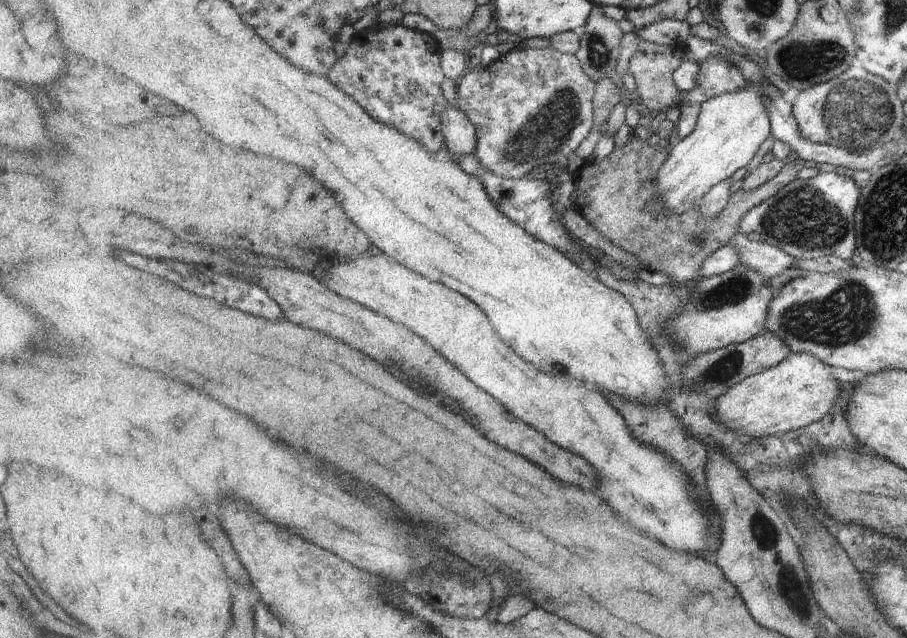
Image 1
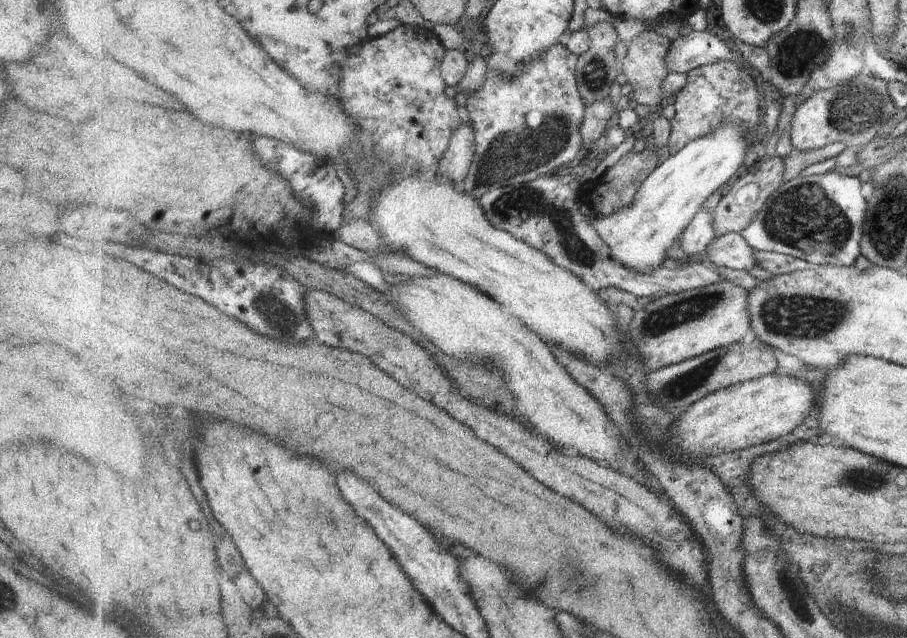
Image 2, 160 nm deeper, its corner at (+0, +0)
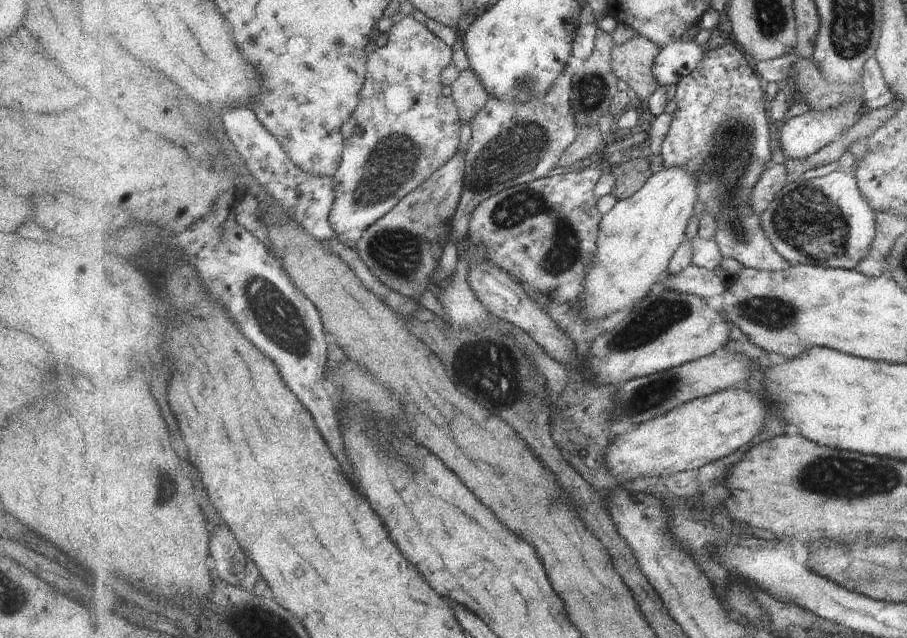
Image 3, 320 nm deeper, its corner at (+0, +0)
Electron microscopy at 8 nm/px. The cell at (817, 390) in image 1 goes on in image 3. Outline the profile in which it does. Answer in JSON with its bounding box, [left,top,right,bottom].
[605,388,769,485]

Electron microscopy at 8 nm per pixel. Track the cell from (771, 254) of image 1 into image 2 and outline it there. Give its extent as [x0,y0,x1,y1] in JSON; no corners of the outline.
[707,232,759,270]

